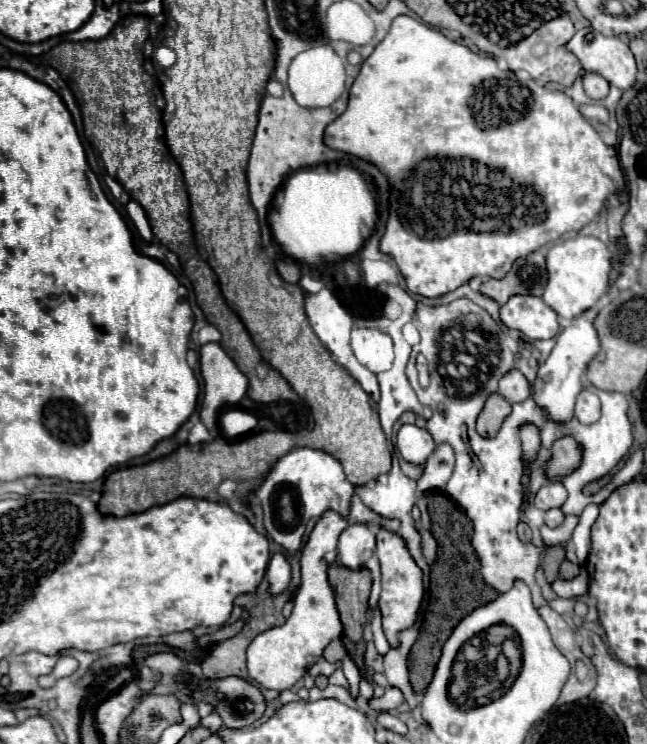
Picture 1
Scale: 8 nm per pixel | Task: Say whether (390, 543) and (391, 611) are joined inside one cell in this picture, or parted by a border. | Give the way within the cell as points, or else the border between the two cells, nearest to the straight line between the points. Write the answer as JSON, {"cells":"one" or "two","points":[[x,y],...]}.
{"cells":"one","points":[[410,582],[401,612]]}

